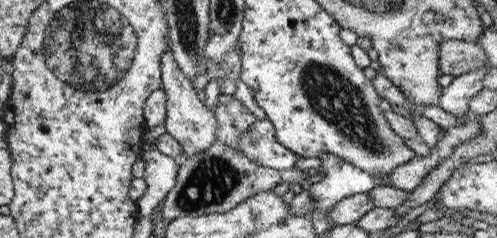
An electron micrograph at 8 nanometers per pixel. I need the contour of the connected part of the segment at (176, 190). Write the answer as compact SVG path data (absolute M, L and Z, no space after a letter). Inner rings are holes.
M215 141L209 149L197 153L197 155L193 155L185 161L180 160L177 183L171 191L167 192L167 196L161 204L161 211L156 214L156 218L161 221L163 219L179 219L179 217L201 217L201 215L209 215L209 213L225 213L225 211L235 209L243 201L255 197L257 193L273 190L276 186L281 186L282 183L302 184L305 181L305 173L295 167L283 170L263 167L261 164L252 162L241 152L231 149L229 145L223 145L221 141Z

